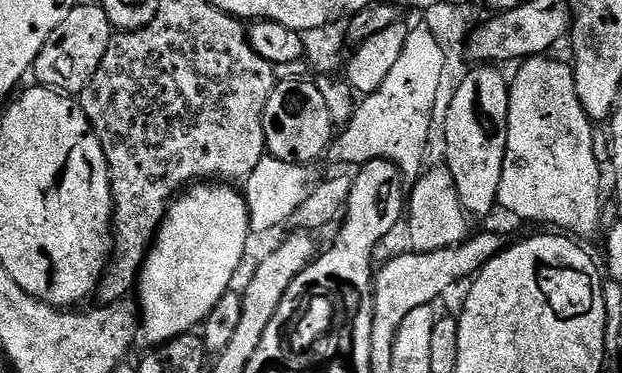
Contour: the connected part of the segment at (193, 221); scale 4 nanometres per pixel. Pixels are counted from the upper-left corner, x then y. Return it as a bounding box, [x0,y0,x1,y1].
[136,184,252,348]

